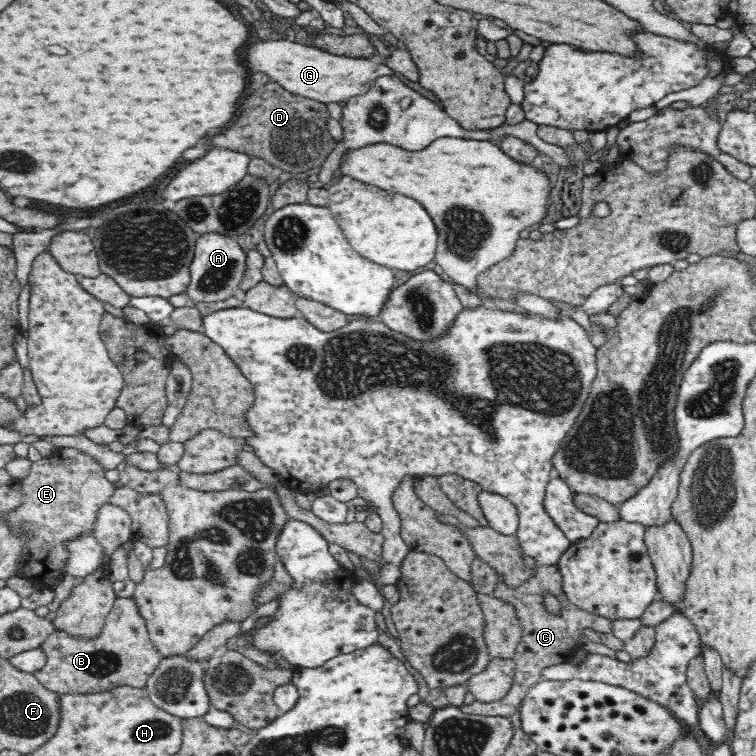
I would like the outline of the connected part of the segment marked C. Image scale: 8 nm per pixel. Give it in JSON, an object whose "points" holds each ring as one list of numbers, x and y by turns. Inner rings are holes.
{"points":[[543,565,539,570,539,579,536,583,536,594,540,594,540,589,549,590,561,602,561,615,554,616,548,613,542,606,542,598,530,598,530,590,528,588,508,588,499,580,494,596,502,602,507,602,514,607,515,615,519,620,522,629,520,642,513,654,514,662,516,662,516,670,514,683,508,695,500,700,483,703,474,701,468,705,462,705,461,710,466,714,484,715,489,717,510,717,520,706,521,701,528,693,528,690,540,682,541,672,548,666,557,665,568,662,574,652,579,648,578,634,584,628,592,628,597,633,610,633,611,620,590,612,586,612,577,606,574,606,563,592,562,577,557,565]]}

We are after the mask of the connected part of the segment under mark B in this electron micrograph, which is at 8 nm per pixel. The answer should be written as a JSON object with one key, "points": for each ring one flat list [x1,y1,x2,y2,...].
{"points":[[118,597,113,602,98,638,72,638,70,634,55,630,46,637,41,647,47,662,34,675,47,690,61,696,101,694,118,686,143,689,150,673,163,659,149,637,144,615,140,613,134,597]]}

